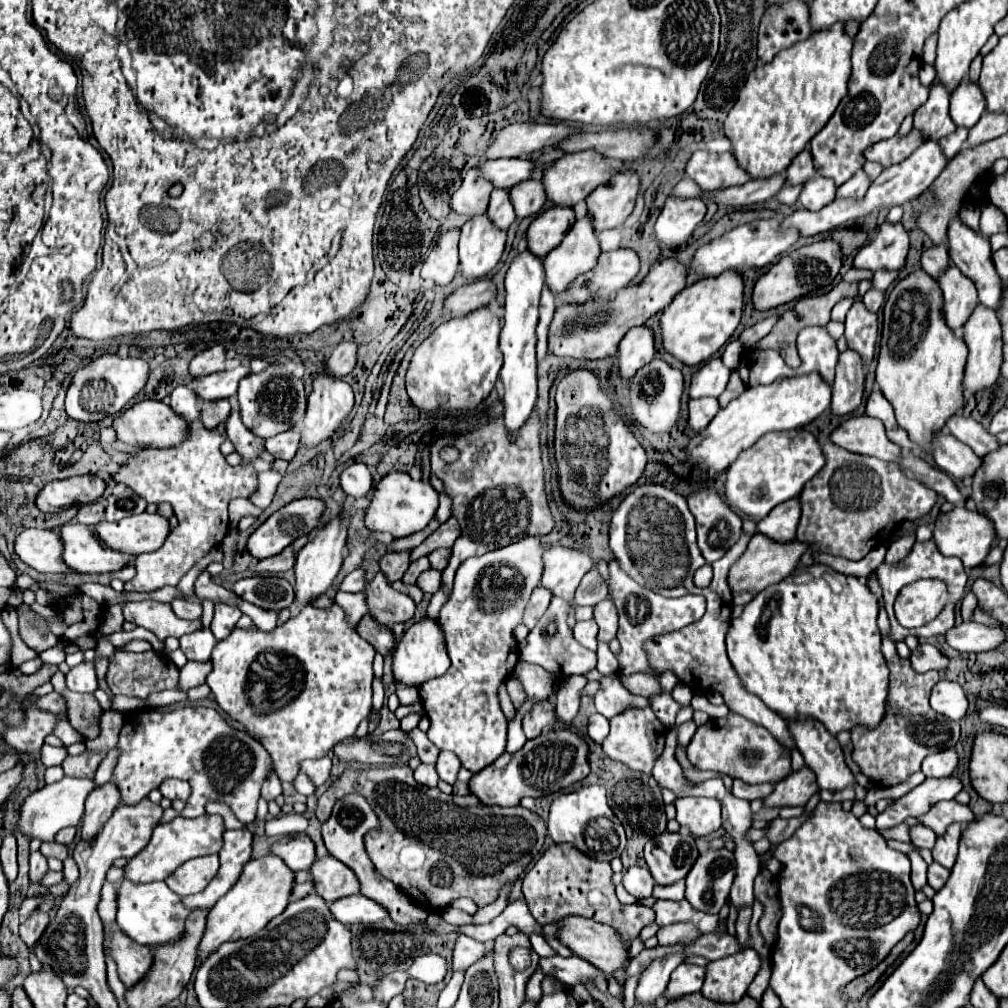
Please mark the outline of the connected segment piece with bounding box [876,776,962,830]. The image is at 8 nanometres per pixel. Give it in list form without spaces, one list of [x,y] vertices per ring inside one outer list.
[[[956,776],[926,778],[920,786],[916,786],[906,796],[902,796],[894,804],[890,804],[890,808],[879,813],[876,816],[876,828],[884,830],[884,828],[892,828],[892,826],[904,822],[906,818],[918,818],[918,816],[926,814],[930,810],[930,806],[934,806],[936,802],[940,802],[944,798],[952,800],[960,790],[962,790],[962,782]]]

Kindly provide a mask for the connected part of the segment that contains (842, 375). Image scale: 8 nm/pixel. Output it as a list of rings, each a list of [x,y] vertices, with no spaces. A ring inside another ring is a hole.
[[[852,350],[840,354],[836,366],[836,380],[832,386],[832,414],[844,416],[862,402],[864,392],[864,366],[862,358]]]

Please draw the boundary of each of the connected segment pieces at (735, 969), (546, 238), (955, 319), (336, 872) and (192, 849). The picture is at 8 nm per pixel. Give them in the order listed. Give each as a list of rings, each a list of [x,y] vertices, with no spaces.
[[[752,948],[714,960],[706,966],[706,980],[700,992],[716,1002],[738,1002],[758,974],[760,964],[760,956]]]
[[[554,206],[544,210],[542,214],[538,214],[538,218],[534,218],[534,222],[528,228],[526,234],[528,250],[536,254],[536,258],[544,258],[550,250],[554,250],[562,242],[572,224],[574,224],[572,208]]]
[[[950,266],[938,280],[942,296],[944,296],[944,318],[950,330],[958,330],[966,324],[968,316],[978,304],[976,286],[970,278],[966,278],[956,266]]]
[[[330,854],[316,858],[314,866],[310,866],[310,874],[312,874],[316,894],[326,902],[334,902],[338,898],[360,892],[356,874]]]
[[[202,814],[198,818],[174,818],[168,824],[158,824],[154,828],[154,834],[148,842],[148,846],[138,852],[134,858],[126,864],[126,876],[132,882],[154,882],[164,880],[170,872],[174,872],[178,866],[182,866],[190,858],[206,856],[206,854],[218,854],[222,848],[222,834],[224,834],[224,822],[222,816],[210,816]]]

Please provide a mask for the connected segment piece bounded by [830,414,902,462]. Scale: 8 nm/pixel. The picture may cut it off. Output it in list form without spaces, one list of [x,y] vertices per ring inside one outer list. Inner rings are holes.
[[[866,414],[846,418],[838,428],[832,430],[830,440],[848,452],[876,456],[886,462],[896,462],[902,456],[902,450],[888,440],[882,422]]]

